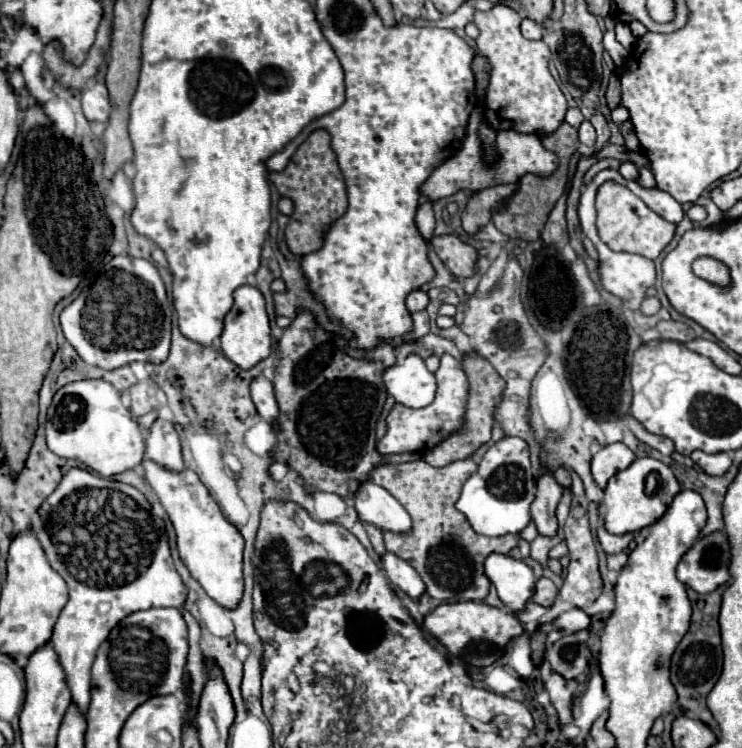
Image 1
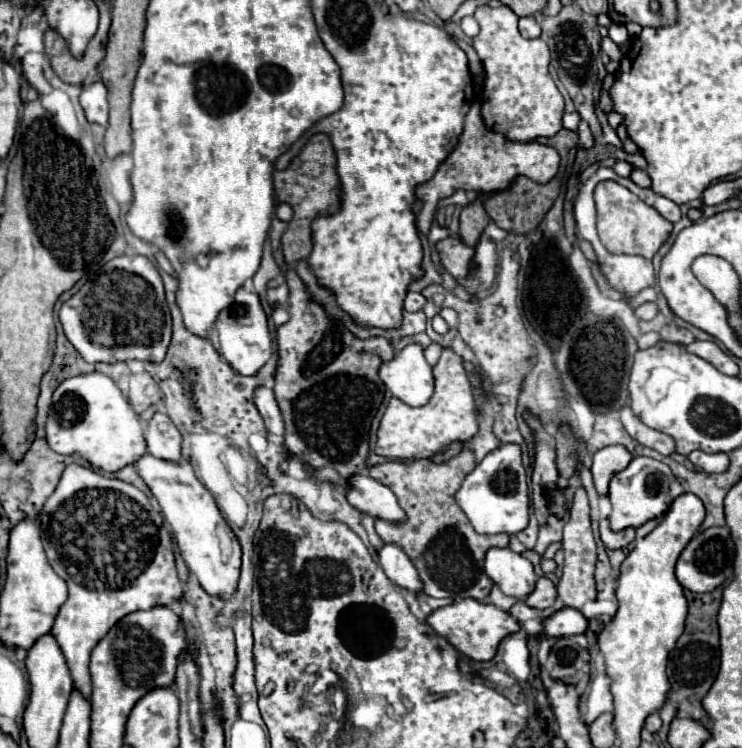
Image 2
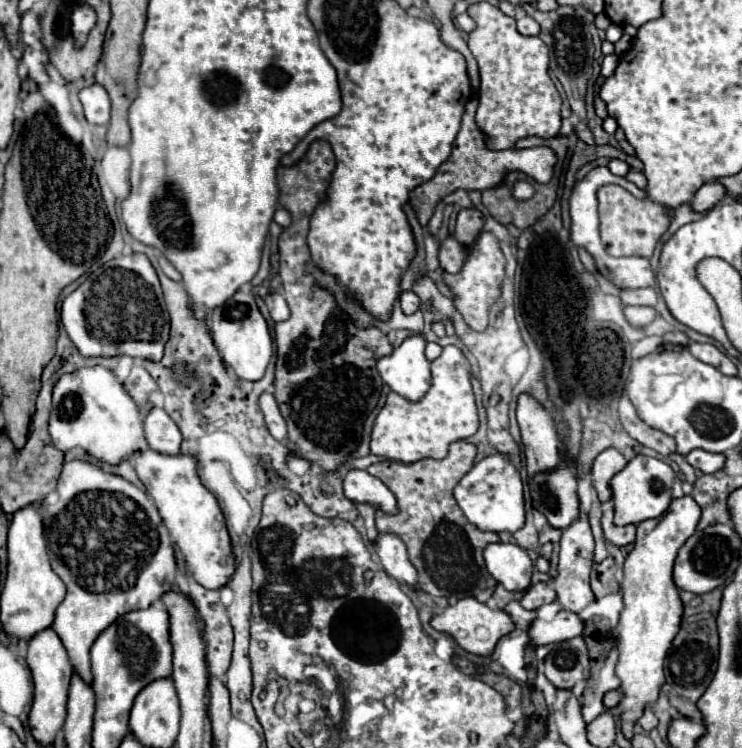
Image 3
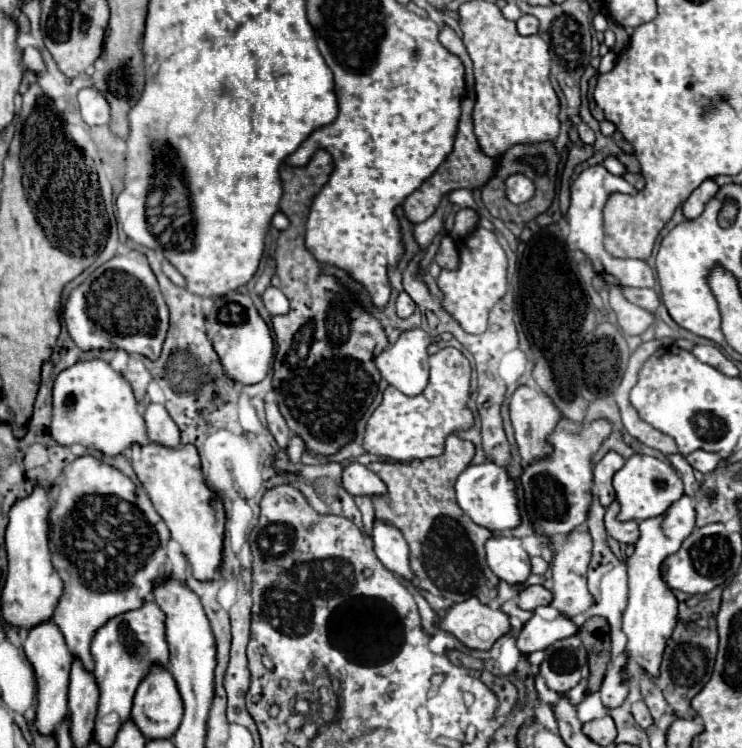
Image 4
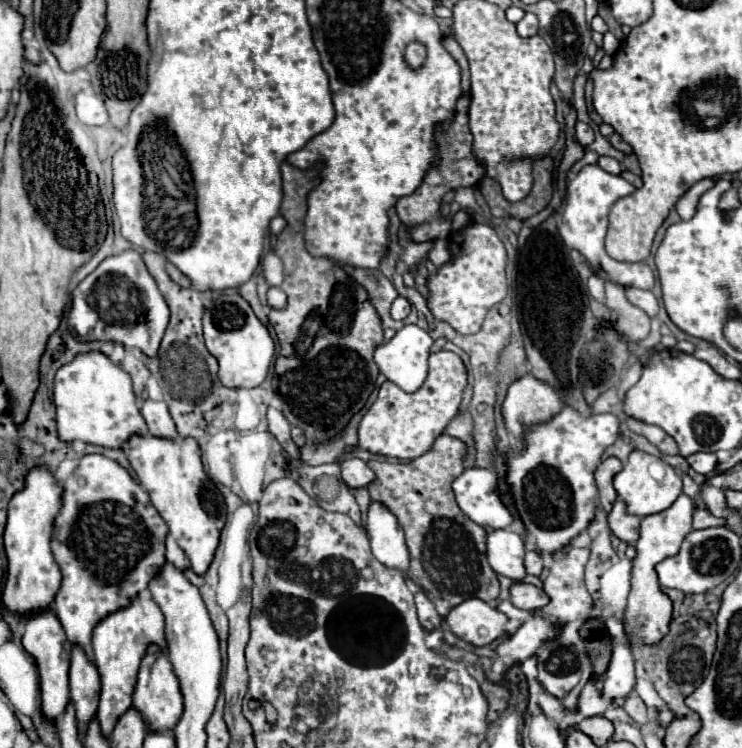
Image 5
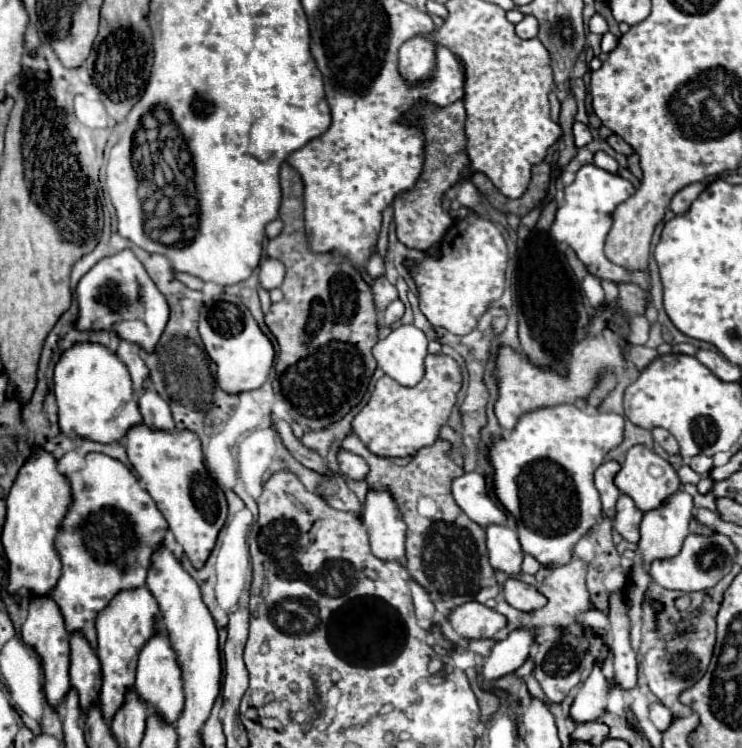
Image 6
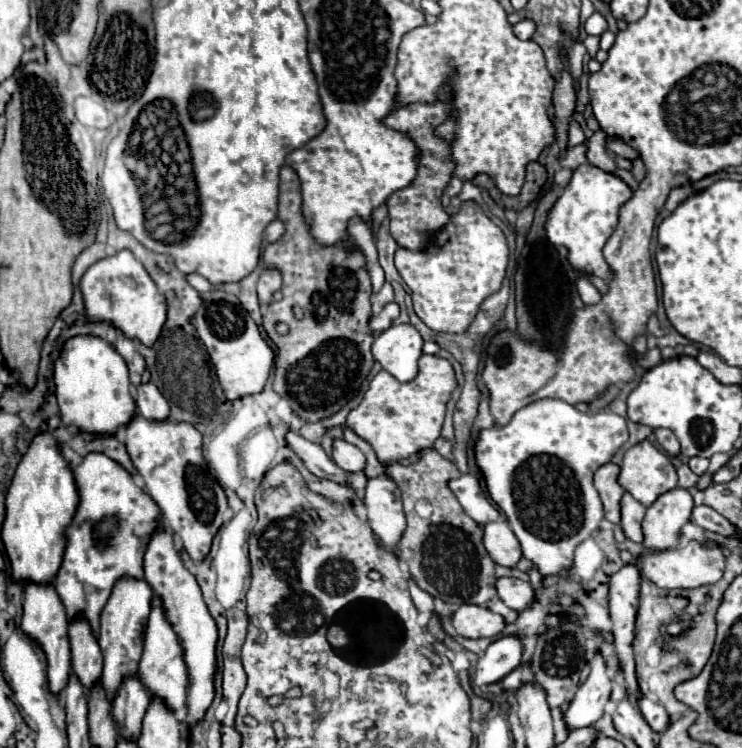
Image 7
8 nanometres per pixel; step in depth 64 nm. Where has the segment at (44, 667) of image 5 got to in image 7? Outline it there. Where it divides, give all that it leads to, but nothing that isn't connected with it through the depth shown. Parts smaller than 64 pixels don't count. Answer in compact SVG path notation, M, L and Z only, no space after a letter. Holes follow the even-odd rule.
M28 584L26 586L26 602L24 602L24 618L22 632L38 642L38 646L46 654L48 662L48 688L54 696L58 696L70 678L70 644L68 644L68 620L64 606L52 584Z

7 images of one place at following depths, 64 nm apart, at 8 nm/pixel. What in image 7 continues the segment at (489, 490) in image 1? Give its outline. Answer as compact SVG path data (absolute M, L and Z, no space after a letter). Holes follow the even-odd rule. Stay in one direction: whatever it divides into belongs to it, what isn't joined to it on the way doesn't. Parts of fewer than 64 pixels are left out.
M464 474L456 480L448 482L452 494L458 498L460 506L466 510L466 514L478 522L478 524L488 524L494 520L500 520L500 512L496 506L486 498L486 494L480 488L480 480L476 474Z

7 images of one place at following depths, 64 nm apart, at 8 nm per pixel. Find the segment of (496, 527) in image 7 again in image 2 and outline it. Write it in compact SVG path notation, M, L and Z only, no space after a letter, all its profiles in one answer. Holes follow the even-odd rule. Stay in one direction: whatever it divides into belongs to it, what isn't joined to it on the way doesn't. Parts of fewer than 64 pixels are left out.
M490 548L486 554L486 574L492 578L496 586L500 586L502 594L524 600L536 584L536 574L532 564L508 550L508 548Z

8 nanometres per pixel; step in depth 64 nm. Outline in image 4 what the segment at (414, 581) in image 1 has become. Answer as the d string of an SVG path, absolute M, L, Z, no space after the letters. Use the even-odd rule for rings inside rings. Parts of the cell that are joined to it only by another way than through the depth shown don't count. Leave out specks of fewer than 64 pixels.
M376 520L372 540L374 540L374 552L376 552L378 560L390 572L398 574L404 580L414 578L414 572L408 564L408 544L406 544L404 536L400 534L400 530Z

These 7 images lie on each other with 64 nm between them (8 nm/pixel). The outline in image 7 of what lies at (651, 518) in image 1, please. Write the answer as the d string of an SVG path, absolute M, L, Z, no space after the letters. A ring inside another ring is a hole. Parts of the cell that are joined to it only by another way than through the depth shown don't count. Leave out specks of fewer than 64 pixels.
M644 440L624 454L618 482L642 506L650 506L658 496L678 486L678 476L670 458Z

